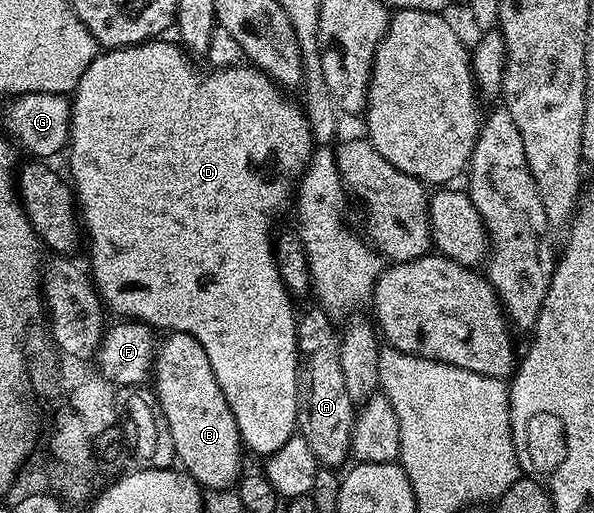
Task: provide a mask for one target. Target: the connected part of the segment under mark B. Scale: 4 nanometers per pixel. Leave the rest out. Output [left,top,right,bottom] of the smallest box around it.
[152,331,244,489]

